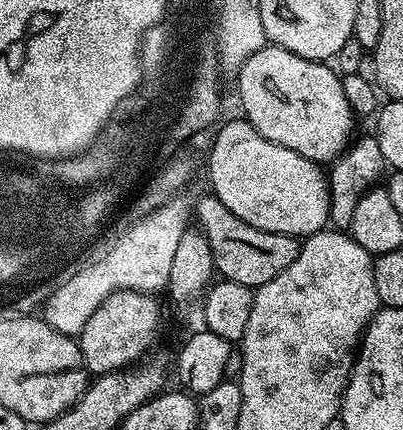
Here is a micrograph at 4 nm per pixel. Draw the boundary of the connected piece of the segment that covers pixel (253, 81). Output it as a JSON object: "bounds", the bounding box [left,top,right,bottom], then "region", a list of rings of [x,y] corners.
{"bounds":[236,45,356,165],"region":[[[267,45],[245,59],[236,75],[241,114],[268,141],[284,145],[284,149],[292,149],[319,165],[329,164],[346,150],[352,139],[350,126],[356,119],[345,100],[340,75],[330,65],[317,59],[305,59],[283,47]]]}

